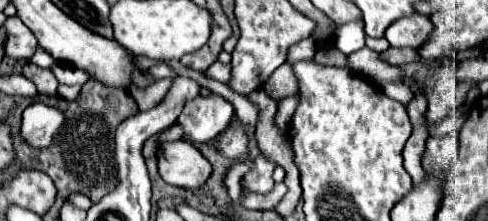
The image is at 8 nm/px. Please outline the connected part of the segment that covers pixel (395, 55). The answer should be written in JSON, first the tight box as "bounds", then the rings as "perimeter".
{"bounds":[380,48,418,66],"perimeter":[[[388,48],[380,54],[380,58],[384,62],[392,64],[392,66],[400,66],[400,64],[406,64],[406,62],[416,62],[418,54],[412,48]]]}

